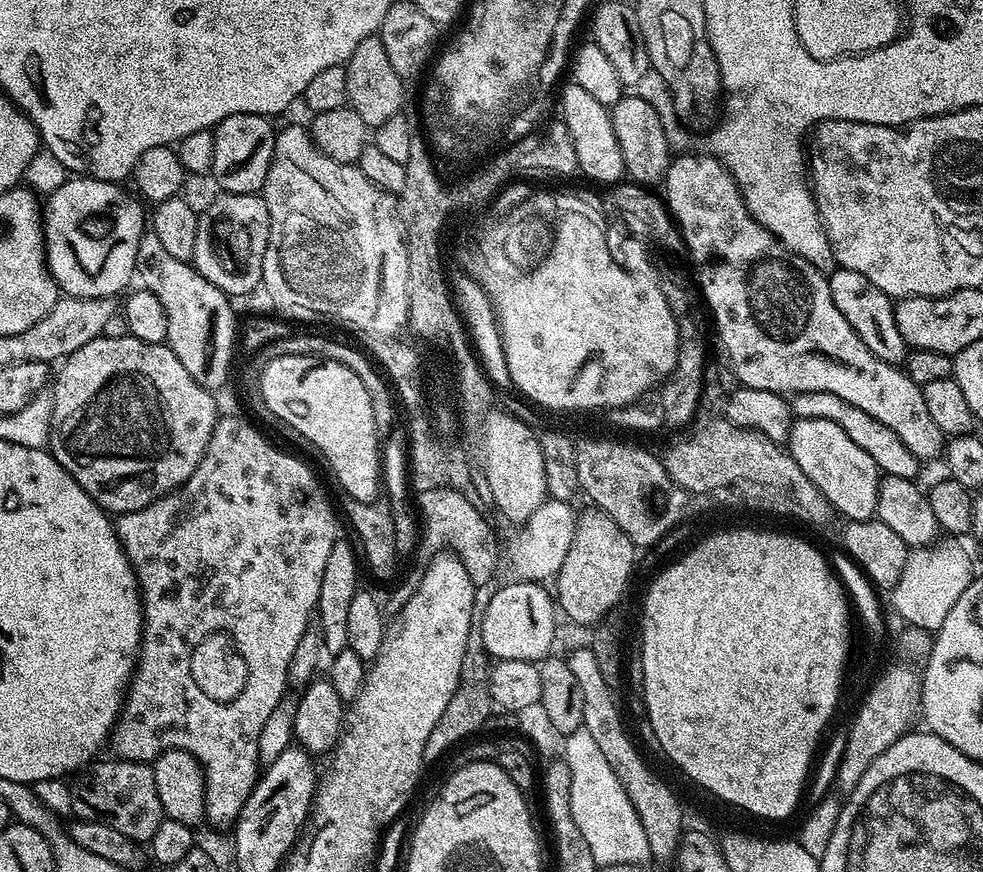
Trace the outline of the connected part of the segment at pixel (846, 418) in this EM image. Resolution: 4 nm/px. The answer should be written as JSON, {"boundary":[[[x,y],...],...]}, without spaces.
{"boundary":[[[829,392],[795,393],[791,397],[790,407],[793,417],[802,420],[822,418],[830,422],[838,422],[838,426],[842,426],[842,430],[846,430],[846,434],[850,434],[851,440],[858,442],[858,446],[862,446],[862,450],[866,450],[866,454],[870,454],[870,458],[874,458],[874,462],[883,475],[897,476],[907,480],[916,480],[919,477],[922,461],[905,446],[902,438],[898,438],[898,434],[894,434],[894,430],[890,430],[890,426],[878,422],[878,418],[870,418],[870,414],[866,414],[866,410],[858,410],[858,406],[850,406],[850,402]]]}

